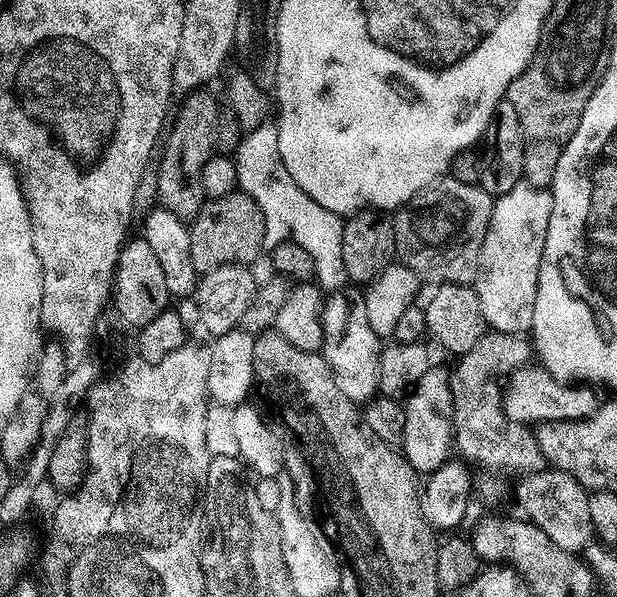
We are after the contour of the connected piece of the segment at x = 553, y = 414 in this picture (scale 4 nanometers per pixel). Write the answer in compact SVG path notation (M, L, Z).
M524 367L510 376L511 386L505 389L503 408L514 421L542 423L545 421L580 421L599 412L601 400L587 383L558 381L542 367Z

